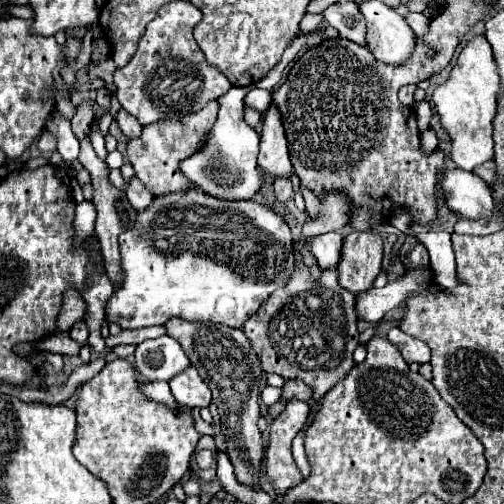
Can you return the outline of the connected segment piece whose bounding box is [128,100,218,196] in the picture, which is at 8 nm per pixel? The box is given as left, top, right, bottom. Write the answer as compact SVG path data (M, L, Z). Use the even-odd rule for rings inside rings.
M210 100L206 108L202 108L196 114L154 122L150 126L144 126L142 136L128 140L128 160L134 166L136 176L146 184L146 188L154 196L192 188L192 182L178 170L178 162L188 158L192 152L196 152L202 146L212 124L216 122L216 114L218 114L218 102Z

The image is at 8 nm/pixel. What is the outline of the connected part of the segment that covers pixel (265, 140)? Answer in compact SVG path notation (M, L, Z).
M270 104L270 108L266 110L264 122L262 122L258 164L264 174L274 176L274 178L284 178L292 174L286 132L282 130L282 118L274 104Z

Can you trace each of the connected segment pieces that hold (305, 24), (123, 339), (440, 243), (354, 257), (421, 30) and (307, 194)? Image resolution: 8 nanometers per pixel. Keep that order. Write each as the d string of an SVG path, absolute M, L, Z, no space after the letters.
M306 14L306 16L302 18L302 26L300 26L300 34L298 34L298 36L310 34L312 30L316 30L318 24L320 24L320 20L322 20L322 14Z
M152 326L146 330L122 330L118 336L104 338L104 342L106 342L106 348L114 348L116 344L140 344L148 338L156 338L162 334L166 334L164 326Z
M428 230L420 232L418 240L424 244L430 256L430 266L436 276L436 284L442 288L452 288L458 284L458 280L452 276L452 242L450 234L442 230Z
M352 230L340 250L338 274L340 284L358 294L362 290L372 288L378 272L382 270L382 236L374 230L356 232Z
M408 12L406 18L404 18L410 28L414 30L416 36L424 36L428 32L428 16L426 14L414 14L414 12Z
M300 184L300 192L302 192L304 200L306 200L306 212L310 216L314 216L318 212L318 196L312 190L308 190L304 184Z

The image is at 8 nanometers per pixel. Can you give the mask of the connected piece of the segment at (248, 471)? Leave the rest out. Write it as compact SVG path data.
M172 318L166 324L168 334L172 338L176 338L182 346L182 350L186 352L186 356L190 358L190 364L198 368L202 380L208 384L208 388L212 390L212 402L218 406L220 412L220 436L226 442L226 452L230 456L230 462L234 466L234 474L238 478L240 484L246 486L258 486L258 478L262 476L262 458L264 458L264 446L262 446L262 434L256 426L258 418L260 418L260 404L258 404L258 396L260 396L260 386L266 386L266 374L260 368L260 360L258 356L250 350L250 342L244 336L244 332L240 328L228 328L228 326L214 326L210 322L186 322L182 318Z

